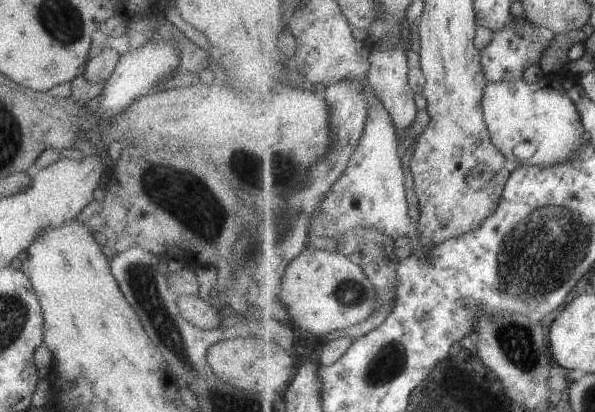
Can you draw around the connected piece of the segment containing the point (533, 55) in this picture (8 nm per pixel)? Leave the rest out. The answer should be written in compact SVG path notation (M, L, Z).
M525 18L515 20L502 31L494 31L492 43L481 51L482 69L486 79L489 83L522 79L524 69L528 65L540 62L541 55L547 47L548 36L545 30L535 27Z

